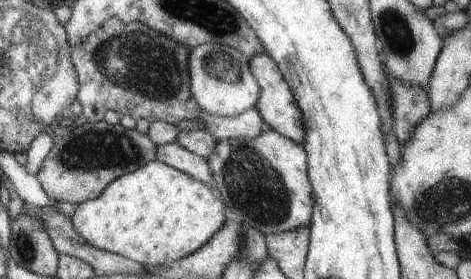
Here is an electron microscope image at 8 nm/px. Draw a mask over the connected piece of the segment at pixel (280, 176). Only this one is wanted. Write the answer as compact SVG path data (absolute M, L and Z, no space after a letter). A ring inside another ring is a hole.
M268 129L252 139L219 140L206 161L214 175L216 192L242 225L267 235L309 227L312 223L314 199L303 145Z

